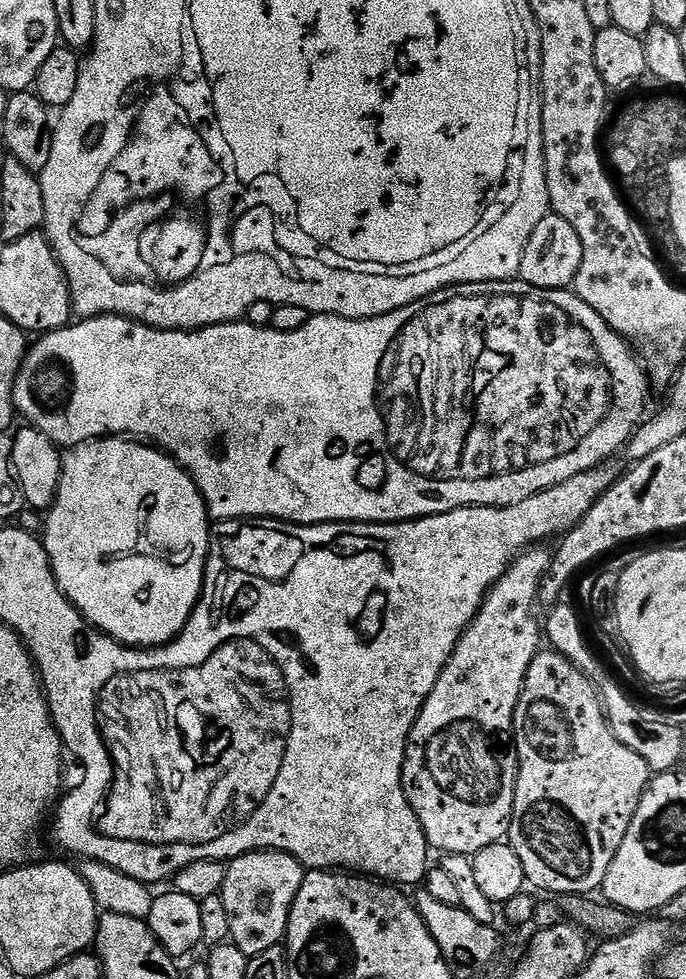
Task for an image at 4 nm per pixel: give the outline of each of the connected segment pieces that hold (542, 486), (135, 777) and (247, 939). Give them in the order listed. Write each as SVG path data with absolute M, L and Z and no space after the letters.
M517 278L517 279L515 279L515 280L499 280L499 281L498 281L498 282L478 282L478 283L477 283L477 284L452 284L452 285L450 285L450 287L449 287L449 288L443 288L443 289L442 289L442 290L438 290L438 291L437 291L437 292L431 292L431 294L429 294L429 295L428 295L428 296L427 296L427 297L426 297L426 298L422 298L422 299L421 299L421 300L419 300L419 301L418 301L418 302L414 302L414 303L413 303L413 304L407 304L407 305L406 305L406 306L402 306L402 307L401 307L401 308L399 308L399 309L398 309L398 310L394 310L394 311L393 311L393 312L391 312L391 313L390 313L390 314L382 314L382 315L381 315L381 316L375 316L375 317L374 317L374 318L370 318L370 319L369 319L369 320L351 320L351 319L350 319L350 318L346 318L346 317L345 317L345 316L325 316L325 315L309 315L309 317L308 317L308 321L307 321L307 322L306 322L306 326L302 326L302 330L290 330L290 331L289 331L289 332L275 332L275 330L273 330L273 328L272 328L272 327L270 327L270 326L269 326L269 327L266 327L266 328L259 328L259 327L258 327L258 326L254 326L254 325L253 325L253 324L250 324L250 323L247 323L247 322L233 322L233 323L230 323L230 324L215 324L215 325L214 325L214 326L210 326L210 327L209 327L209 328L197 328L197 329L195 329L195 330L181 330L181 331L179 331L179 332L175 332L175 331L174 331L174 330L170 330L170 329L169 329L169 328L152 328L152 327L150 327L150 325L149 325L149 324L140 324L140 323L139 323L139 322L137 322L137 320L130 320L130 319L128 319L128 317L126 317L126 316L109 316L109 315L107 315L107 314L105 314L105 315L102 315L102 316L93 316L93 317L91 317L91 318L84 318L84 319L81 319L81 320L80 320L80 321L79 321L79 322L72 322L72 323L70 323L70 324L68 324L68 326L67 326L67 327L62 327L62 328L60 328L60 329L58 329L58 330L56 330L56 331L53 331L53 332L45 332L45 333L43 333L43 335L41 335L41 336L40 336L40 337L39 337L39 339L37 339L37 340L40 340L40 341L38 341L38 342L37 342L37 344L36 344L36 341L35 341L35 343L33 343L33 344L32 344L32 345L31 345L31 347L29 347L29 349L28 349L28 351L27 351L27 353L26 353L26 355L25 355L25 357L24 357L24 359L23 359L23 360L21 360L21 361L20 361L20 363L19 363L19 365L18 365L18 371L17 371L17 372L16 372L16 373L15 373L15 376L14 376L14 379L13 379L13 381L12 381L12 401L14 401L14 403L15 403L15 404L16 404L16 410L17 410L17 413L19 413L19 415L20 415L20 416L21 416L21 417L23 417L23 419L24 419L24 416L25 416L25 418L26 418L26 419L28 419L28 420L25 420L25 421L27 421L27 423L28 423L28 424L29 424L29 425L31 425L31 427L34 427L34 428L36 428L36 429L38 429L38 431L41 431L41 432L42 432L42 434L44 434L44 435L45 435L45 436L46 436L46 437L48 437L48 438L50 438L50 442L52 442L52 443L54 443L54 444L56 444L56 446L57 446L57 448L59 448L59 449L60 449L60 450L67 450L67 449L70 449L70 448L73 448L73 447L74 447L74 446L78 446L78 445L79 445L79 444L81 444L81 443L82 443L82 442L86 442L86 441L87 441L87 440L103 440L103 439L104 439L104 437L106 437L106 436L118 436L118 437L123 437L123 436L125 436L125 437L128 437L128 438L135 438L135 439L137 439L137 440L139 440L139 441L141 441L141 442L151 442L151 443L152 443L152 444L153 444L153 445L155 445L155 447L157 447L157 448L159 448L159 449L161 449L161 450L163 450L163 451L165 451L165 452L167 452L167 453L168 453L168 455L169 455L169 456L171 456L171 457L172 457L172 459L173 459L173 460L175 460L175 461L176 461L176 463L177 463L177 464L179 464L179 465L180 465L180 467L181 467L181 468L183 468L183 469L184 469L184 471L185 471L185 472L187 472L187 473L188 473L188 475L189 475L189 476L191 476L191 478L192 478L192 481L194 481L194 483L195 483L195 484L196 484L196 485L197 485L197 486L198 486L198 490L199 490L199 491L200 491L200 493L201 493L201 494L202 494L202 498L203 498L203 499L204 499L204 505L206 505L206 507L208 507L208 515L209 515L209 517L211 517L211 519L212 519L212 520L213 520L213 521L216 521L216 522L219 522L219 521L221 521L221 520L247 520L247 519L249 519L249 518L271 518L271 519L274 519L274 520L286 520L286 521L288 521L288 523L290 523L290 524L335 524L335 523L337 523L337 522L403 522L403 521L405 521L405 520L419 520L419 519L420 519L420 517L422 517L422 516L437 516L437 515L438 515L438 514L442 514L442 513L443 513L443 512L452 512L452 511L454 511L454 510L455 510L455 509L456 509L456 508L470 508L470 507L474 507L474 508L505 508L505 507L506 507L506 506L510 506L510 505L511 505L511 504L517 504L517 503L518 503L518 502L522 502L522 501L523 501L523 500L525 500L525 499L526 499L526 498L530 498L530 497L531 497L531 496L533 496L533 495L534 495L534 494L538 494L538 493L539 493L539 492L541 492L541 491L542 491L542 490L546 490L546 489L547 489L547 488L549 488L549 487L550 487L550 486L558 486L558 485L559 485L559 484L561 484L561 483L562 483L562 482L566 482L566 481L567 481L567 480L569 480L569 479L570 479L570 478L574 478L574 477L575 477L575 476L577 476L577 475L578 475L578 474L582 474L582 473L583 473L583 472L589 472L589 471L590 471L590 470L591 470L591 468L599 468L599 467L601 467L601 465L603 465L603 464L604 464L604 463L605 463L605 461L607 461L607 460L604 460L604 459L606 459L606 458L607 458L607 456L612 456L612 455L614 455L614 454L615 454L615 452L616 452L616 451L618 451L618 450L619 450L619 448L620 448L620 451L621 451L621 449L623 449L623 448L624 448L624 447L625 447L625 445L627 445L627 443L628 443L628 441L629 441L629 440L631 440L631 438L632 438L632 434L633 434L633 432L635 432L635 431L636 431L636 429L637 429L637 427L638 427L638 425L639 425L639 424L640 424L640 423L641 423L641 421L643 421L643 420L644 420L644 419L645 419L645 416L646 416L646 413L644 413L644 403L646 403L646 402L647 402L647 400L648 400L648 388L649 388L649 389L650 389L650 378L649 378L649 375L648 375L648 374L647 374L647 373L646 373L646 368L643 368L643 366L642 366L642 365L640 365L640 364L639 364L639 362L638 362L638 361L636 361L636 360L635 360L635 358L634 358L634 357L632 357L632 352L633 352L633 349L632 349L632 348L631 348L631 347L630 347L630 345L629 345L629 343L628 343L628 341L627 341L627 340L625 340L625 339L624 339L624 337L623 337L623 336L620 336L620 335L618 335L618 334L617 334L617 332L614 332L614 331L612 331L612 329L611 329L611 328L609 328L609 327L608 327L608 323L606 323L606 321L604 321L604 319L602 319L602 318L601 318L601 317L600 317L600 316L599 316L599 314L597 314L597 312L595 312L595 310L593 310L593 308L591 308L591 307L590 307L590 306L586 306L586 302L582 302L582 298L578 298L578 297L577 297L577 296L576 296L576 293L575 293L575 291L572 291L572 290L553 290L553 289L551 289L551 288L535 288L535 287L534 287L534 286L530 286L530 285L529 285L529 284L526 284L526 283L524 283L524 281L523 281L523 280L521 280L521 279L519 279L519 278Z
M231 640L228 644L221 644L217 652L206 658L206 662L202 662L202 666L177 672L167 670L126 672L117 676L115 680L106 682L98 697L98 723L104 745L112 755L114 769L111 789L98 816L98 830L101 834L111 840L146 842L153 846L178 844L199 846L219 840L237 824L243 824L254 814L254 810L258 810L266 794L270 794L274 786L274 778L278 778L278 770L282 770L282 758L292 729L292 705L288 702L288 687L284 675L272 655L262 650L262 646L258 646L258 642L253 640Z
M251 852L242 858L231 861L227 865L228 873L224 879L224 888L220 897L224 899L226 914L230 918L230 940L250 958L262 954L262 950L277 947L288 931L290 910L294 906L294 898L298 898L298 890L302 886L306 869L299 860L285 852Z

